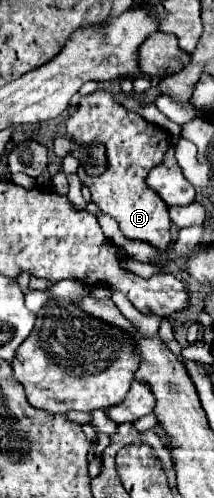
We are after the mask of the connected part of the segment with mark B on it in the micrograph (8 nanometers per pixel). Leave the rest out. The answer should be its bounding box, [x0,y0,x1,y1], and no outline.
[67,92,171,268]

